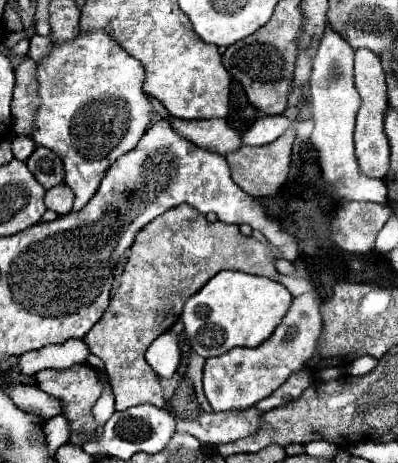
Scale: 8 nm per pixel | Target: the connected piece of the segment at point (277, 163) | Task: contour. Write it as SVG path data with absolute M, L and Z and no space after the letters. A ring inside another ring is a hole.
M286 130L286 134L282 134L282 138L270 142L270 146L240 146L238 150L226 154L226 162L232 170L232 180L248 194L252 196L276 196L278 190L282 188L282 184L288 178L288 170L290 170L290 150L292 150L292 142L294 142L296 134L294 130Z

